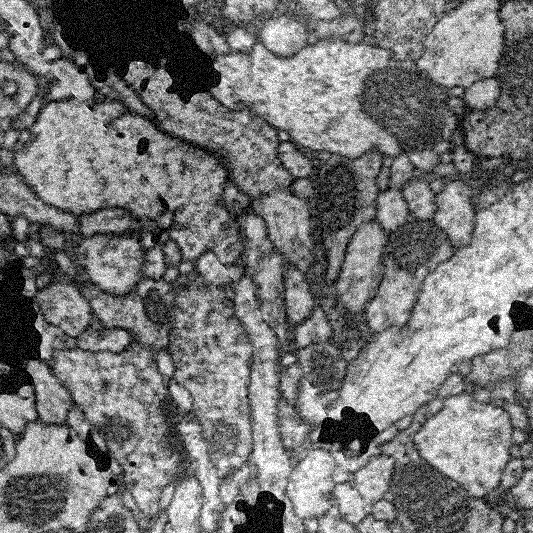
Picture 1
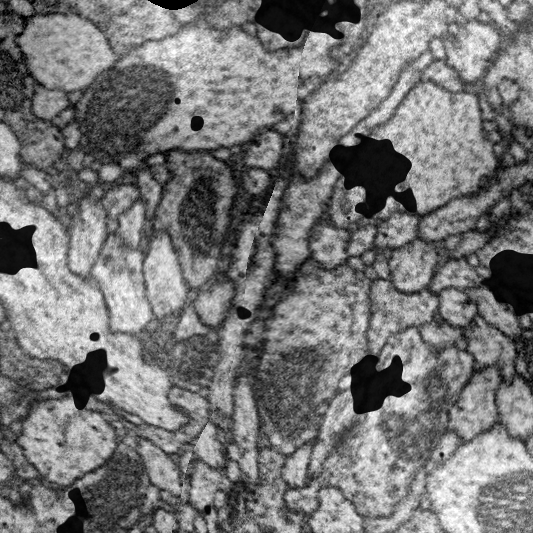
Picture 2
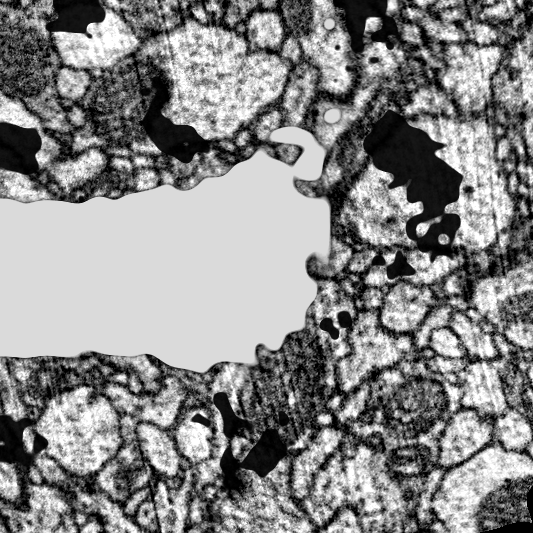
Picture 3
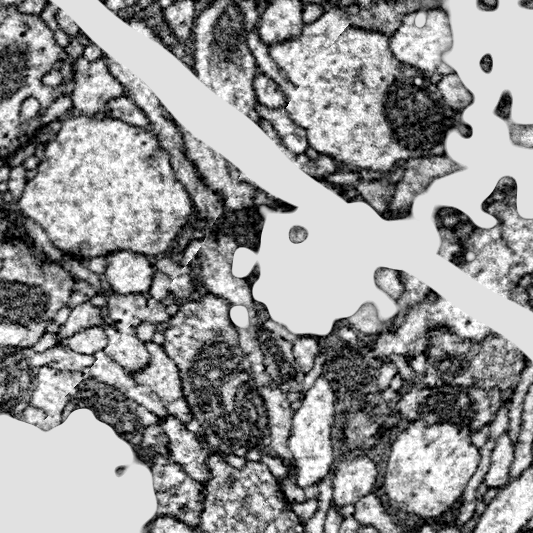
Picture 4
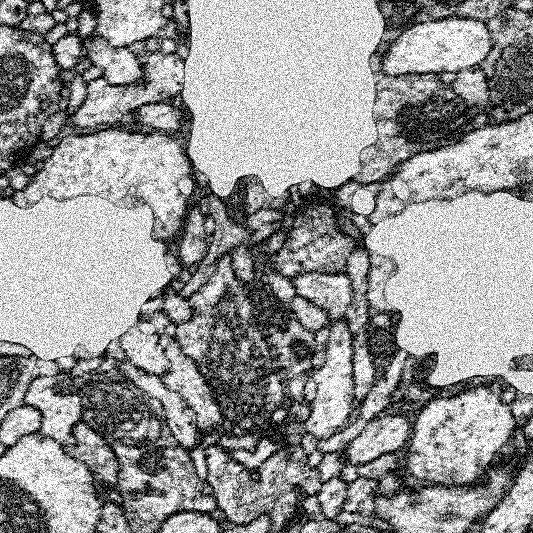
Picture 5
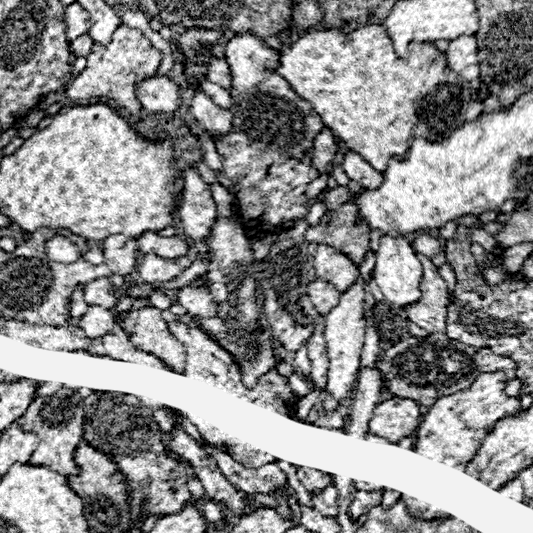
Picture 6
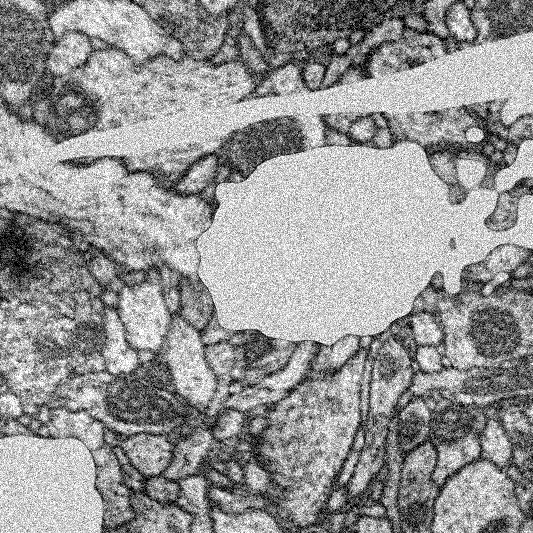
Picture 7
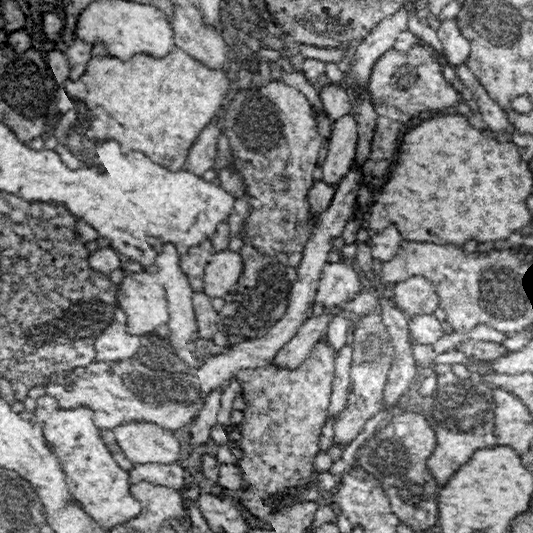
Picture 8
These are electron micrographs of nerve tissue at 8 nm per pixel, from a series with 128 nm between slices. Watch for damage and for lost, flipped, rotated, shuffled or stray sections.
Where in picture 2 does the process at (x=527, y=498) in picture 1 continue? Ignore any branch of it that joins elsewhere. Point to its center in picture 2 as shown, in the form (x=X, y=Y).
(x=1, y=468)

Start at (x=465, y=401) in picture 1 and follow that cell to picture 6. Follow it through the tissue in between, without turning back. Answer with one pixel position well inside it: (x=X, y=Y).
(x=448, y=437)

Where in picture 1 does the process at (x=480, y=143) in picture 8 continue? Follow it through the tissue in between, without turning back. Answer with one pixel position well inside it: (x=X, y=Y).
(x=99, y=151)

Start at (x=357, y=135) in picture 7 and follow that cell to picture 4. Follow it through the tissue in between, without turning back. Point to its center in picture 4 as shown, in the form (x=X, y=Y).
(x=123, y=109)

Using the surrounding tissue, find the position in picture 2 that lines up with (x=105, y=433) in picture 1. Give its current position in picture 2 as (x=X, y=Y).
(x=426, y=435)

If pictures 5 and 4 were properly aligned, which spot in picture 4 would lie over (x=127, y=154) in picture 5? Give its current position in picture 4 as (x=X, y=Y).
(x=119, y=151)

